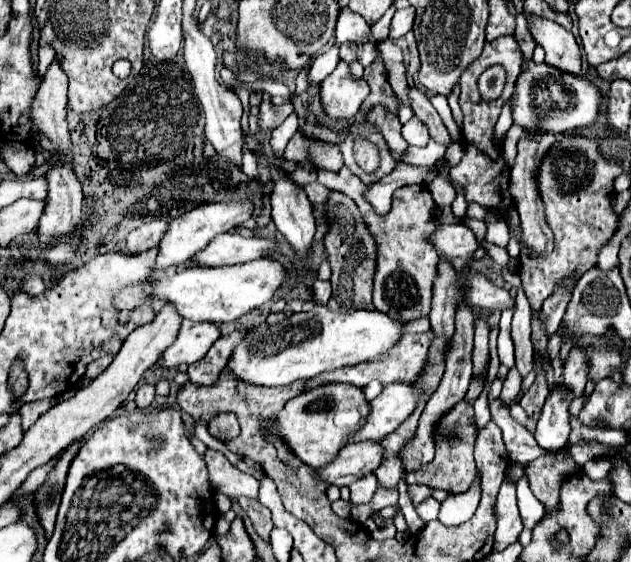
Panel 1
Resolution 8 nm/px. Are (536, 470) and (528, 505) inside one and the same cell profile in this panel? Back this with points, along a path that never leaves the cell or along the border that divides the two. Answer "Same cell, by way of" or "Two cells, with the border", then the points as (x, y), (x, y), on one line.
Two cells, with the border (524, 475), (527, 475), (531, 492), (534, 493), (535, 498), (537, 498), (537, 500), (540, 503), (543, 503), (545, 505), (547, 512)

